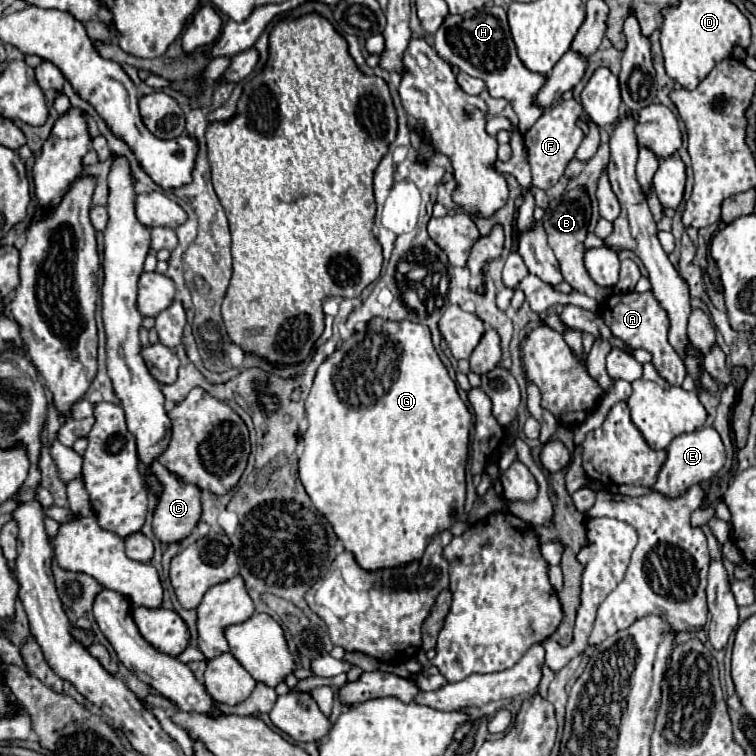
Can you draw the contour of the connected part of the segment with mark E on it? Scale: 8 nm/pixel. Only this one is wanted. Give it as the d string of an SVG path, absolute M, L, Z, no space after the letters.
M704 427L704 429L698 429L694 433L682 433L678 437L674 437L672 443L668 445L666 461L664 461L662 469L658 471L656 483L650 489L662 493L668 499L678 499L692 485L698 485L698 483L714 477L722 469L724 457L726 457L724 445L720 441L720 435L712 427Z

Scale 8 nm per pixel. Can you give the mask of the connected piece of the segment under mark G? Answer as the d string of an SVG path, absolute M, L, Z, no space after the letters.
M372 319L364 333L356 333L350 339L342 341L342 345L318 367L312 391L306 399L306 415L310 421L308 431L302 437L302 455L300 455L300 481L312 499L314 507L328 519L336 537L344 543L344 549L350 551L356 563L370 573L380 569L394 569L406 563L420 559L428 547L428 543L440 535L442 531L450 529L464 513L464 499L466 499L466 461L468 461L468 441L470 441L470 427L472 415L466 403L460 399L456 383L450 379L444 363L440 361L434 345L430 341L430 333L420 323L410 321L384 321Z

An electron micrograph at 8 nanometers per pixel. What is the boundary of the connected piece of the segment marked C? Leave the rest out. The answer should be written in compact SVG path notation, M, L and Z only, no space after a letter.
M158 461L152 463L152 473L160 479L164 491L162 495L158 497L158 507L156 507L156 513L154 513L154 535L162 541L162 543L180 543L184 541L196 527L200 515L202 515L202 491L200 487L192 485L192 483L184 483L180 481L174 473L170 473L166 467L162 467Z

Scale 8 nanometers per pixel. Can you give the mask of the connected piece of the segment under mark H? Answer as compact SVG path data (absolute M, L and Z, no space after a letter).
M484 5L480 9L468 11L464 15L448 15L442 23L442 27L436 31L436 43L434 43L438 55L446 59L456 69L480 77L488 93L496 99L506 99L514 113L518 115L518 131L526 131L526 127L532 127L536 119L544 113L540 105L536 105L536 95L546 83L546 75L532 73L524 67L516 53L516 45L510 35L506 11L496 5Z

